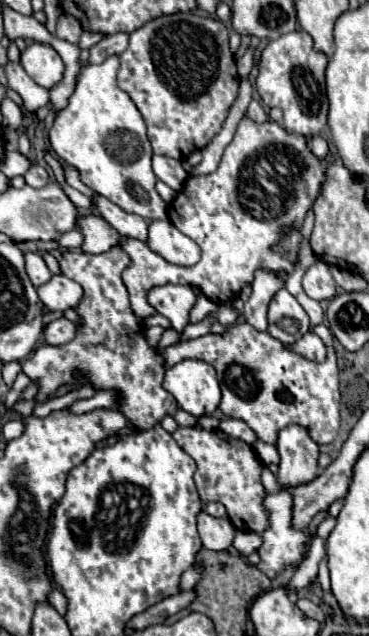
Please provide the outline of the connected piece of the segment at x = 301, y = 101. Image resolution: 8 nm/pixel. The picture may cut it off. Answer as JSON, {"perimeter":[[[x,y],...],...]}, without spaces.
{"perimeter":[[[301,29],[281,35],[261,51],[257,91],[267,107],[279,107],[283,111],[283,127],[287,131],[311,137],[327,129],[325,67],[327,57],[313,51],[313,39]]]}

